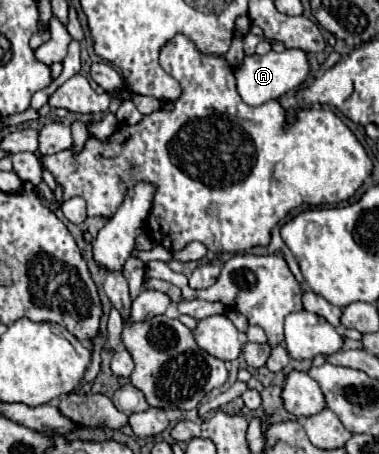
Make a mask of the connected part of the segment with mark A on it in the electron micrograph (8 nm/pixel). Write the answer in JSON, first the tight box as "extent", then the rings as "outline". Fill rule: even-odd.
{"extent":[234,49,310,107],"outline":[[[286,49],[282,53],[270,51],[266,55],[244,57],[244,61],[234,67],[234,77],[236,77],[236,85],[242,101],[252,107],[258,107],[270,99],[278,99],[284,93],[296,89],[308,77],[308,71],[310,71],[310,65],[308,65],[306,53],[300,49]]]}

